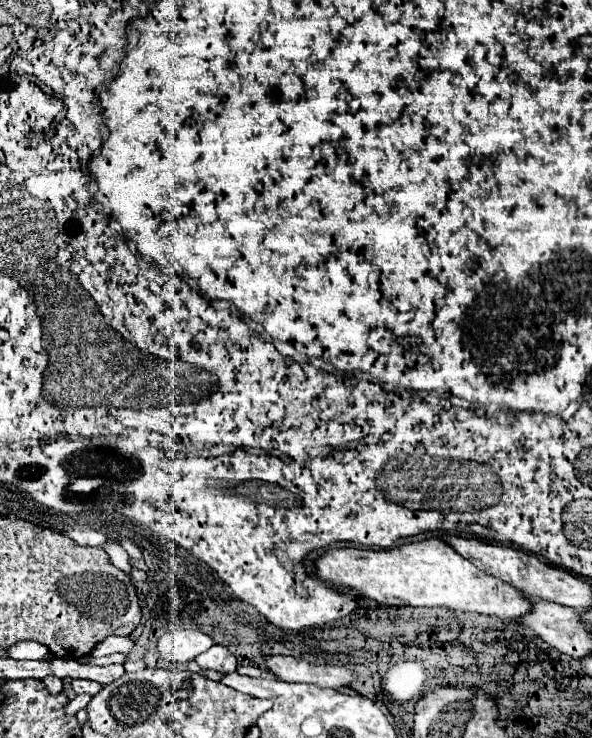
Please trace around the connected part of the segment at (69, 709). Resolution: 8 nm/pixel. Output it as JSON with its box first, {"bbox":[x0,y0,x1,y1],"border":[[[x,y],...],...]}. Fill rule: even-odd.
{"bbox":[66,694,92,714],"border":[[[82,694],[82,696],[76,696],[68,706],[66,706],[66,714],[76,714],[80,708],[84,708],[88,702],[92,700],[90,694]]]}

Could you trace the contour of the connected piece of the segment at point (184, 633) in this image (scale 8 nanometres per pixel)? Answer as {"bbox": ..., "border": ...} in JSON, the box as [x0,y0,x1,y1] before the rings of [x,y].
{"bbox":[158,630,214,664],"border":[[[172,630],[158,640],[160,658],[172,664],[186,664],[210,646],[214,646],[214,640],[200,630]]]}

